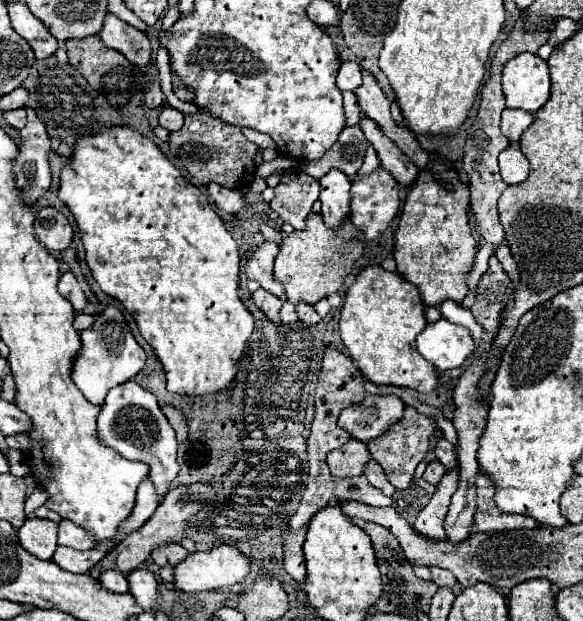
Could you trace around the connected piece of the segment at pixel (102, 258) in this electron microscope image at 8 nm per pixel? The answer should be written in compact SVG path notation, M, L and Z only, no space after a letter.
M106 126L98 134L76 140L76 144L72 146L72 158L60 172L58 198L68 206L68 210L76 218L76 224L80 228L80 238L86 248L86 264L92 272L92 278L102 288L102 292L122 302L122 306L134 316L140 334L168 334L168 338L164 338L164 362L162 362L166 378L168 378L168 390L176 394L188 394L188 396L212 394L212 392L224 390L236 376L236 362L242 356L246 340L250 338L254 330L254 320L248 308L238 298L238 280L240 280L238 278L238 268L240 268L238 246L234 238L230 236L230 232L224 228L220 216L210 208L208 198L182 178L182 172L162 154L162 150L152 140L148 140L144 134L140 134L138 130L130 126Z

